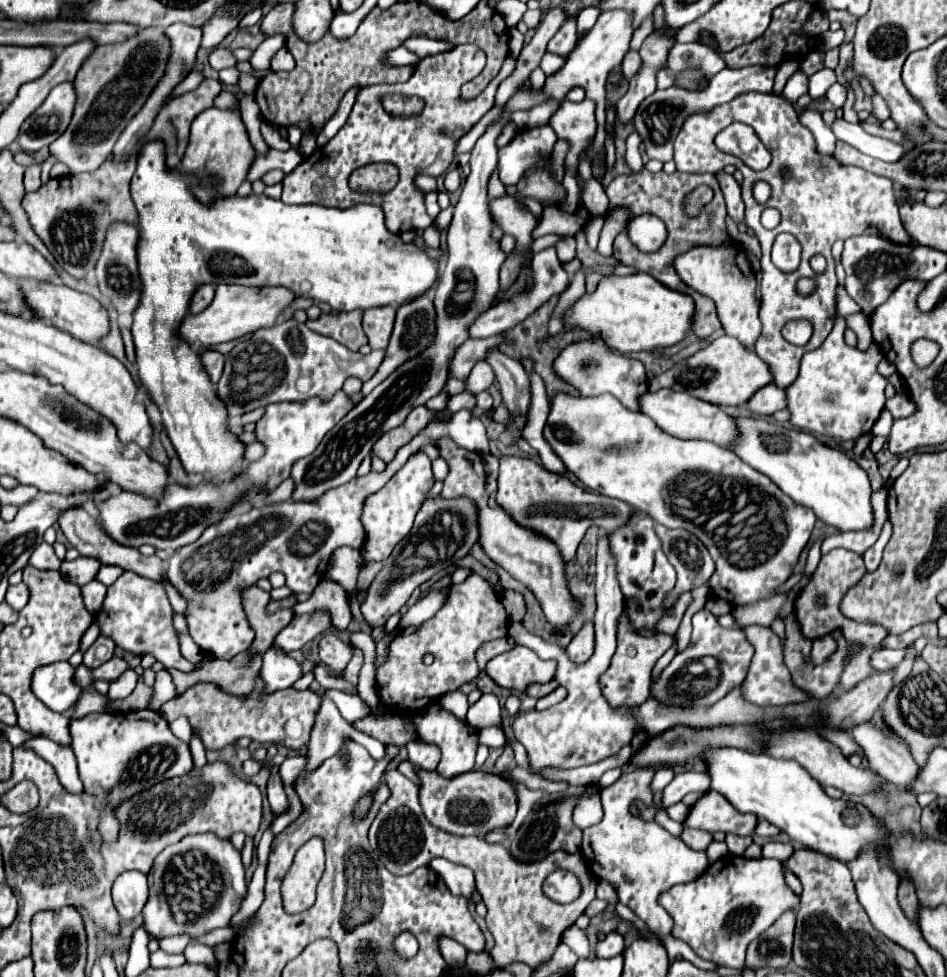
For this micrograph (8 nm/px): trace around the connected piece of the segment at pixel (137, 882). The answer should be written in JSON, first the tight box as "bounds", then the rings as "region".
{"bounds":[112,871,148,921],"region":[[[140,871],[120,873],[112,883],[112,899],[122,919],[126,921],[134,919],[148,899],[148,885],[144,873]]]}

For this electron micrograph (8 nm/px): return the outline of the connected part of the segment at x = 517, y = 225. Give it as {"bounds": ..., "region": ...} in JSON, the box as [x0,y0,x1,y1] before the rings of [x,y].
{"bounds":[490,195,536,305],"region":[[[508,195],[500,199],[490,199],[490,211],[492,211],[492,221],[506,233],[516,239],[514,253],[522,257],[522,267],[518,271],[516,281],[500,291],[494,299],[492,305],[508,301],[512,295],[518,295],[520,291],[528,291],[532,287],[532,231],[536,227],[536,219],[528,209],[520,209],[514,199],[508,199]]]}

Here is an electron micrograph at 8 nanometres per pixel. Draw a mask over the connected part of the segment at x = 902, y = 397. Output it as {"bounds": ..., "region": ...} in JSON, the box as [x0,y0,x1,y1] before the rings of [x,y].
{"bounds":[885,393,916,418],"region":[[[896,393],[887,399],[885,407],[891,412],[893,418],[906,418],[916,411],[916,405],[906,394]]]}

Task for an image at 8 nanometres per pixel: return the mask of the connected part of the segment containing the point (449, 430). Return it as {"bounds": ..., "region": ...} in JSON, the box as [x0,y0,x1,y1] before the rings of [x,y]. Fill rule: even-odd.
{"bounds":[168,409,490,659],"region":[[[462,409],[454,413],[448,423],[430,421],[410,443],[400,447],[394,459],[386,465],[382,473],[370,471],[368,475],[354,477],[346,485],[328,489],[314,501],[284,501],[262,507],[252,507],[242,513],[228,513],[220,523],[210,525],[196,543],[178,549],[168,559],[168,579],[186,597],[188,603],[188,625],[190,637],[196,645],[218,659],[232,659],[244,651],[254,641],[254,631],[248,627],[242,605],[240,589],[254,585],[258,579],[270,573],[284,573],[286,583],[292,593],[310,595],[314,587],[322,581],[328,559],[334,549],[348,545],[360,549],[364,541],[364,529],[360,527],[360,507],[364,497],[382,489],[390,477],[406,463],[406,459],[416,453],[422,445],[434,445],[440,439],[452,439],[458,447],[476,451],[482,457],[490,453],[486,427],[480,419],[474,419],[470,411]],[[320,563],[320,577],[318,577]]]}

